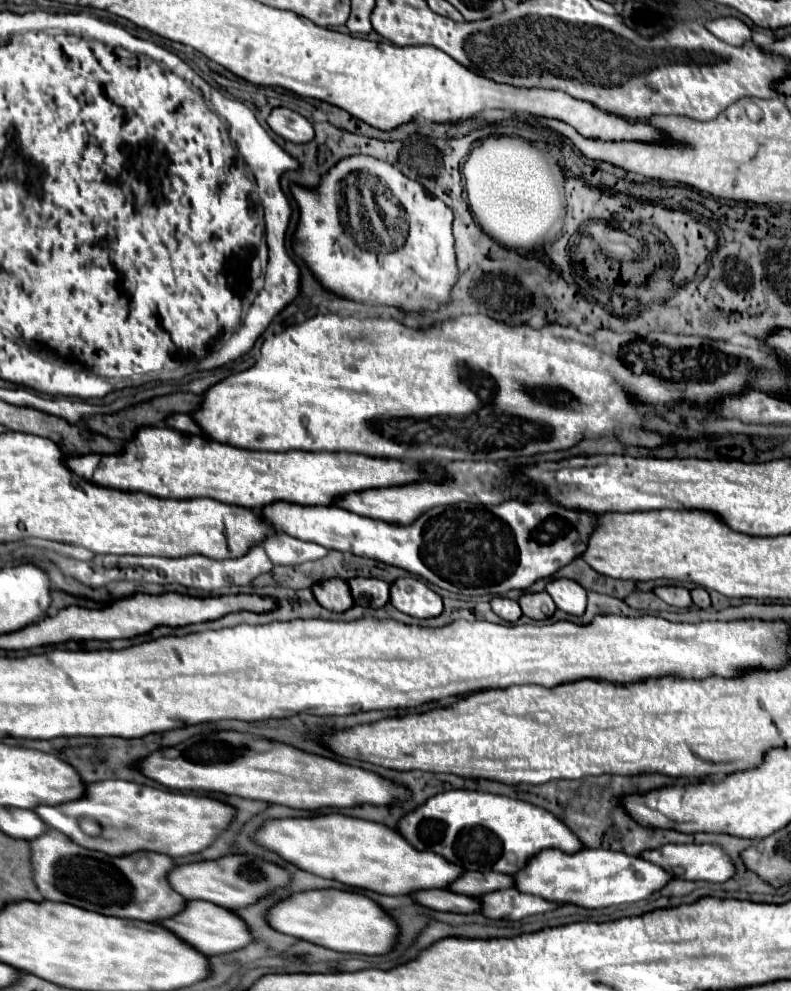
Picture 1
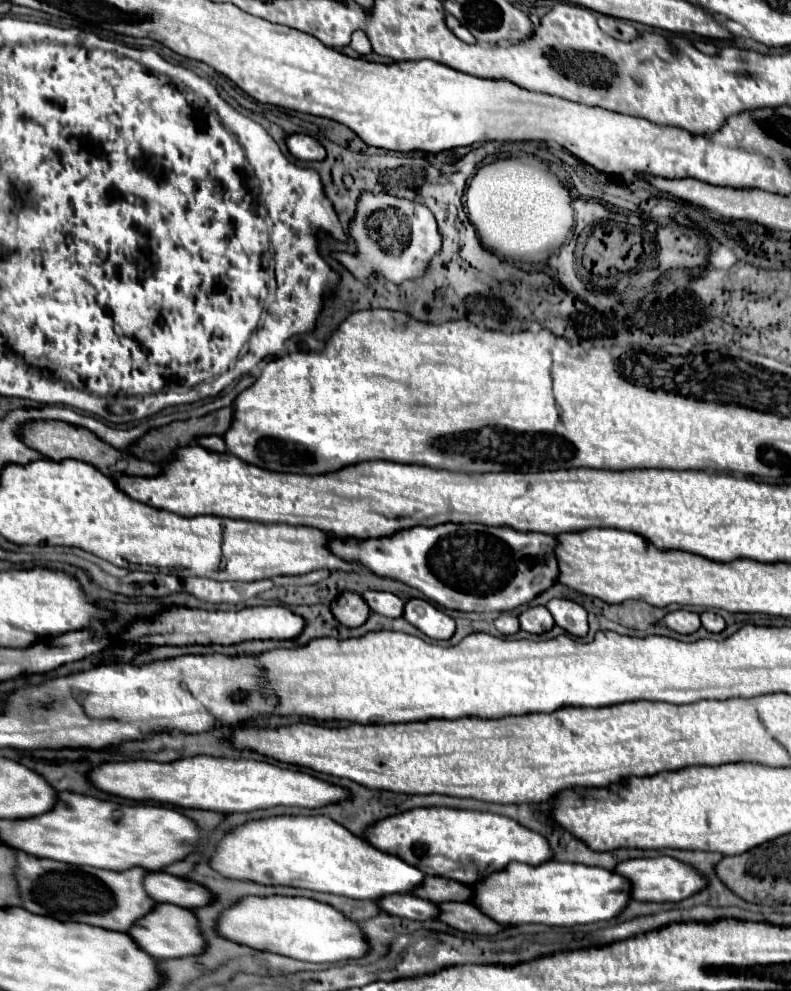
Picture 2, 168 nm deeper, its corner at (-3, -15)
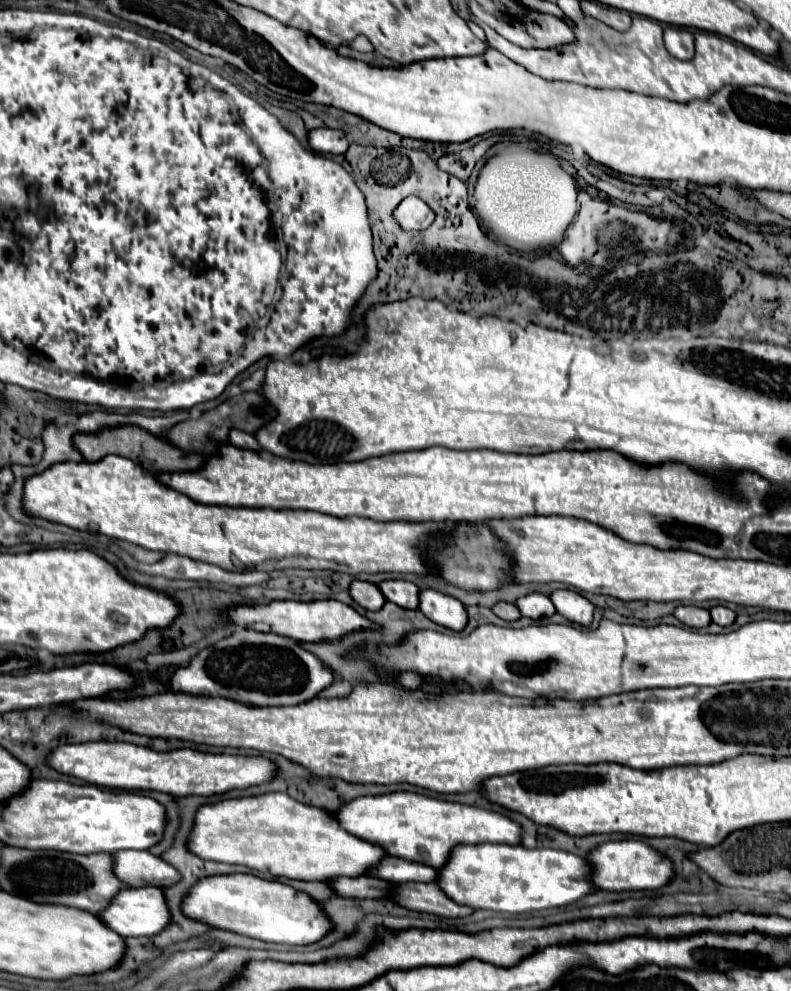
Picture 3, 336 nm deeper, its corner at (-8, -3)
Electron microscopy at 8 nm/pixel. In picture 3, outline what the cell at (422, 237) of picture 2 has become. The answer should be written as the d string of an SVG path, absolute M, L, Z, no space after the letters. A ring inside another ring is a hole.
M407 196L399 202L399 206L393 210L393 218L405 232L417 232L425 230L433 224L435 212L417 196Z

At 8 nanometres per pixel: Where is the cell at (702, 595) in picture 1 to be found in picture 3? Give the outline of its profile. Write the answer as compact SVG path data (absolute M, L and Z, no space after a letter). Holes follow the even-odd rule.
M715 606L715 608L711 608L711 618L713 618L713 622L719 624L719 626L731 626L733 620L735 620L735 616L737 616L737 614L735 614L733 610L725 608L725 606Z

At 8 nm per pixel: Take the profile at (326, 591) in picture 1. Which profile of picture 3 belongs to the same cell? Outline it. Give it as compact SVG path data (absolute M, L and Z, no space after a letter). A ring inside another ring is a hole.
M353 580L349 588L351 598L365 610L379 610L385 604L385 596L379 592L379 588L371 582Z

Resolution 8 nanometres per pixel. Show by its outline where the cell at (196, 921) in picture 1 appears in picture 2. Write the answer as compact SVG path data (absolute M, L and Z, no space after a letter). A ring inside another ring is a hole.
M158 904L158 908L154 908L154 912L146 916L146 920L138 920L138 924L130 928L128 936L136 942L138 948L146 950L146 954L154 958L182 958L182 956L200 954L206 944L200 934L196 916L190 910L178 908L174 904Z

